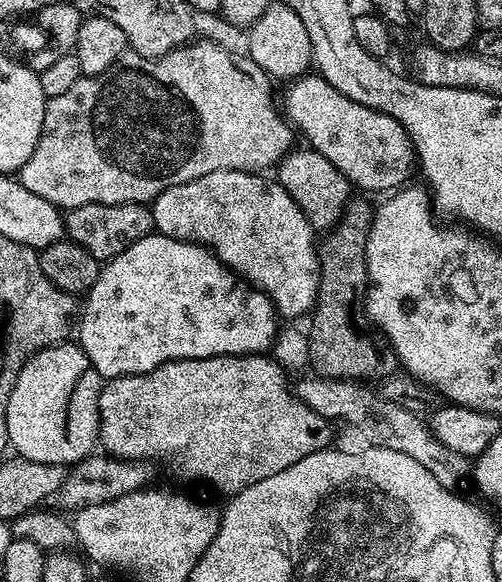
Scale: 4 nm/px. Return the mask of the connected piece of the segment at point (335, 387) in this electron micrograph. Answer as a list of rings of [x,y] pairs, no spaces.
[[[309,374],[306,380],[296,381],[295,395],[305,403],[311,410],[315,410],[315,414],[319,414],[324,420],[330,422],[338,422],[342,420],[345,424],[350,424],[359,435],[365,439],[366,445],[374,448],[386,448],[387,450],[399,450],[399,454],[407,454],[407,458],[415,458],[415,462],[419,462],[419,466],[423,466],[435,479],[445,488],[456,489],[457,483],[465,476],[465,471],[470,471],[471,464],[466,457],[459,455],[458,452],[447,450],[447,446],[443,446],[443,442],[439,442],[431,435],[431,428],[428,423],[421,421],[422,417],[418,413],[407,410],[403,406],[399,406],[395,402],[385,399],[384,395],[371,392],[370,387],[364,386],[362,383],[352,380],[326,380],[324,376]]]

